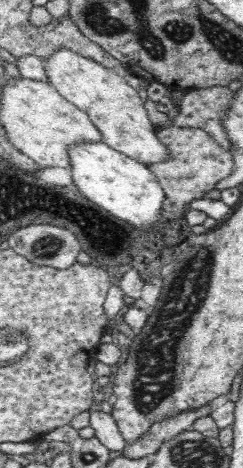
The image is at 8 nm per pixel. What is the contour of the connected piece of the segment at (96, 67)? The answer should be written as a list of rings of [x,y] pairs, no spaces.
[[[61,46],[44,57],[43,69],[51,84],[67,101],[84,111],[101,134],[101,142],[129,158],[151,165],[167,157],[165,146],[157,140],[157,128],[147,118],[143,98],[114,69]]]

